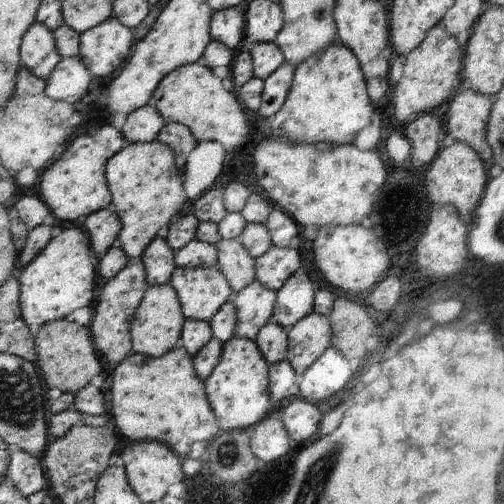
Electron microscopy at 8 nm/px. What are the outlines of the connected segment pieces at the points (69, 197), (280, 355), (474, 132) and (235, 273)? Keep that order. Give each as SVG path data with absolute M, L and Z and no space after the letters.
M105 125L95 136L79 135L67 144L59 159L42 174L41 198L55 213L62 226L70 225L81 216L88 217L100 210L112 208L113 199L107 184L106 166L110 158L132 142L115 126Z
M274 320L264 326L257 335L255 341L270 366L287 360L287 351L290 350L288 336L288 328Z
M473 90L460 92L448 103L447 133L455 142L471 145L489 162L494 152L488 143L488 127L495 98Z
M222 239L218 248L218 267L227 277L235 295L256 281L256 262L237 239Z

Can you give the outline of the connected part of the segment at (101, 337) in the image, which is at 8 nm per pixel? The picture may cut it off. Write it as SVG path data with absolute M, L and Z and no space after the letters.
M141 260L133 261L127 265L102 288L89 327L95 337L95 344L98 346L99 352L102 352L109 361L119 365L133 353L132 323L143 297L150 288L146 266Z

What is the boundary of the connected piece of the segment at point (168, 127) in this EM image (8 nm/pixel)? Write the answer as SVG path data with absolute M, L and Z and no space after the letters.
M167 123L159 133L157 140L174 149L176 163L184 175L189 154L197 148L199 143L191 129L181 123Z

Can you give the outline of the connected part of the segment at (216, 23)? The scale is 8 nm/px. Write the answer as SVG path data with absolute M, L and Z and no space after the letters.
M235 7L213 12L210 27L211 34L216 41L222 42L236 52L245 48L245 12L239 12Z

